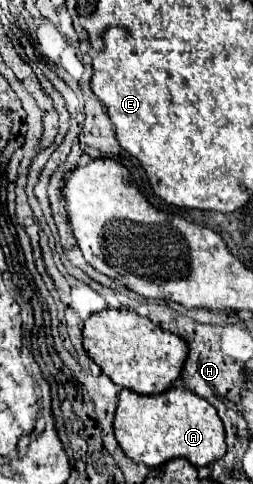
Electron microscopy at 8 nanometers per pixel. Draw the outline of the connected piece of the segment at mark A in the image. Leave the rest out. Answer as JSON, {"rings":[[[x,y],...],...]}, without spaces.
{"rings":[[[122,388],[118,394],[114,436],[128,458],[150,468],[172,458],[186,458],[192,466],[206,466],[226,454],[224,426],[216,410],[188,388],[168,388],[156,396],[142,396]]]}

